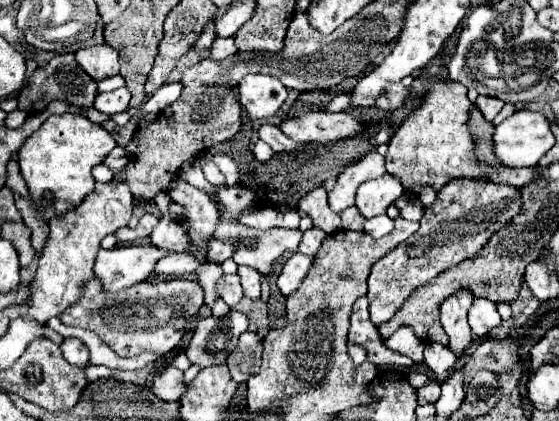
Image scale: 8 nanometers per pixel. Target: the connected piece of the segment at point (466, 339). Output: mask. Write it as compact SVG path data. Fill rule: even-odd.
M466 288L460 292L454 292L442 302L440 308L440 322L450 338L450 348L456 356L462 356L462 352L470 346L470 326L468 326L468 308L472 304L474 296Z

